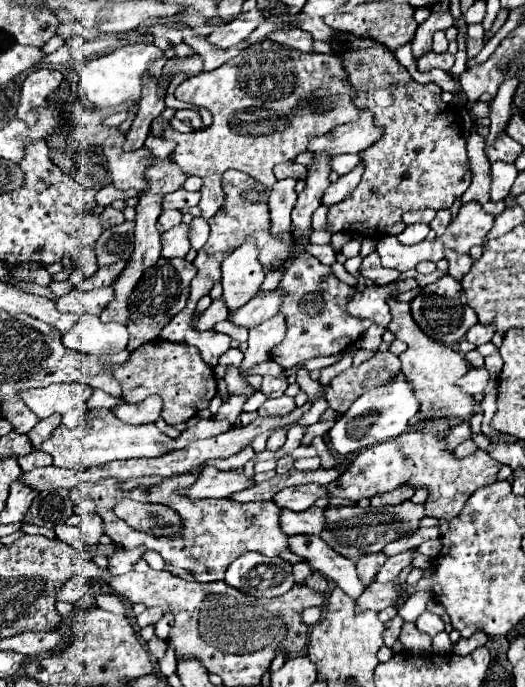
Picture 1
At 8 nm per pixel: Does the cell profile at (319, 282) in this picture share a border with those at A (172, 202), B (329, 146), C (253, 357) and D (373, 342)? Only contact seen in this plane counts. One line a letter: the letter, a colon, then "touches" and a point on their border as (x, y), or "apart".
A: apart
B: apart
C: touches (284, 334)
D: touches (363, 333)

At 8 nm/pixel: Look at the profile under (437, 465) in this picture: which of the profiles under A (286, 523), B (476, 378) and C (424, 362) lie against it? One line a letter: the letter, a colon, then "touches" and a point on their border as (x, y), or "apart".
A: touches (294, 510)
B: apart
C: touches (439, 415)

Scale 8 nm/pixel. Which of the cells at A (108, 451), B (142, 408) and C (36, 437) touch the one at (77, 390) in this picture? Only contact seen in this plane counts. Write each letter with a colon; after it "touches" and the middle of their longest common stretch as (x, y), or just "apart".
A: touches (76, 426)
B: apart
C: touches (52, 414)

